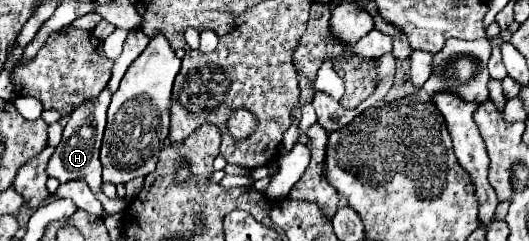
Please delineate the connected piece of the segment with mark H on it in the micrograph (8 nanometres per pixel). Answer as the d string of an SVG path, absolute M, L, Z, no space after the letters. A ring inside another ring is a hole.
M105 87L95 101L85 101L83 105L79 105L69 115L63 139L57 145L57 151L55 151L55 155L51 157L51 161L47 165L47 175L55 177L59 183L67 183L67 181L73 181L73 179L85 179L89 183L89 187L93 189L93 193L97 195L97 199L103 203L105 217L121 213L125 209L125 201L123 199L109 199L99 189L101 183L103 183L101 181L99 149L101 149L101 139L103 139L103 129L105 129L105 117L107 117L109 103L111 103L111 91Z

